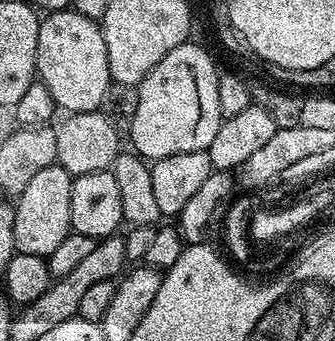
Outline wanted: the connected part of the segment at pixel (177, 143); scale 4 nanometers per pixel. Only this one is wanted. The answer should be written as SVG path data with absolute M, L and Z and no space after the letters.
M195 42L176 46L137 85L136 118L128 133L133 151L155 162L169 155L205 152L222 125L220 97L216 95L219 69L214 60Z

